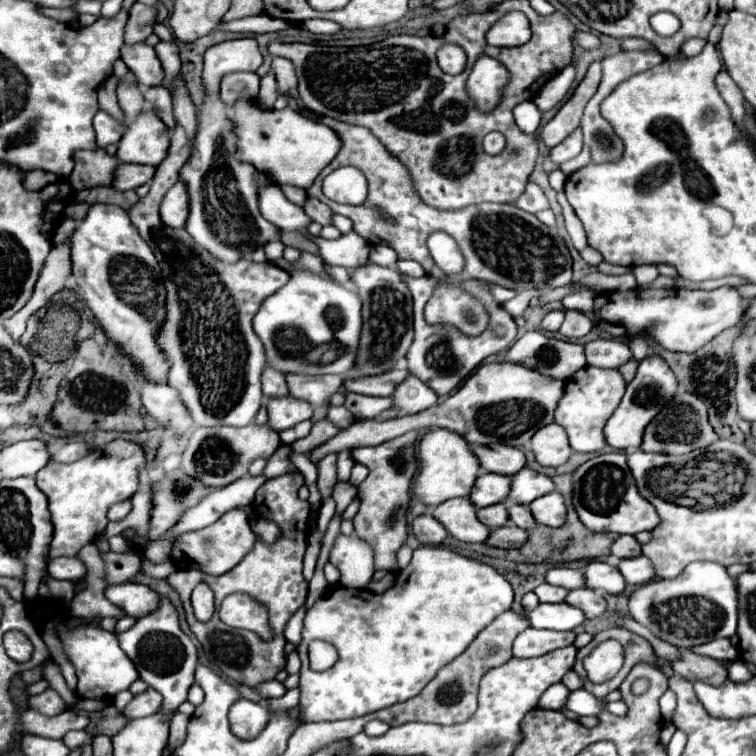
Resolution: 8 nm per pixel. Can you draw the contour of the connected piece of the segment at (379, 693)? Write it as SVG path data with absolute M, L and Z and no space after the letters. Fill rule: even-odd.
M421 545L414 550L412 562L396 572L396 584L384 594L374 594L368 588L354 590L338 586L328 598L318 600L304 618L302 642L298 648L302 660L300 710L304 722L358 718L418 696L442 666L460 656L480 630L502 614L502 610L512 606L512 600L514 592L510 582L492 566L460 556L442 545ZM312 640L330 642L338 650L338 662L332 668L314 672L308 666L308 644Z

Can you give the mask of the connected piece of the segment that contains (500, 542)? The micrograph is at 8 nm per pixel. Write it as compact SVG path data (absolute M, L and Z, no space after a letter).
M502 526L496 530L490 530L490 536L486 544L496 548L520 548L528 538L528 532L516 526Z

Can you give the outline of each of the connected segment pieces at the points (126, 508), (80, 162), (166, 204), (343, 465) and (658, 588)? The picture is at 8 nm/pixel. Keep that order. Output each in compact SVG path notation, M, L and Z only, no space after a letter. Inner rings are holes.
M130 500L120 502L120 504L114 504L114 506L110 508L110 512L108 512L108 518L110 518L110 520L120 520L120 518L124 518L128 512L130 512Z
M78 150L74 152L74 170L70 174L72 192L80 192L84 188L94 186L110 186L112 172L118 166L118 160L106 154L106 150Z
M176 182L160 204L160 218L168 228L184 228L188 216L188 194L182 182Z
M344 448L344 450L338 452L338 480L342 480L342 482L350 480L350 470L354 466L352 450L354 448Z
M692 562L682 574L672 580L652 580L642 584L640 590L628 596L630 616L642 626L650 628L660 640L678 646L692 648L714 638L730 638L736 634L736 586L728 576L726 566L716 562Z

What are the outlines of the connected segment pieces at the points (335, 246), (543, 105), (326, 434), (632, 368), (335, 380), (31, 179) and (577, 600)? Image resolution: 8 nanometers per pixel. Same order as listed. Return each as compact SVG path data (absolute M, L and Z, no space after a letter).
M356 232L344 234L340 238L336 238L336 240L314 238L314 242L322 250L324 262L328 262L332 266L344 266L348 270L356 270L358 266L368 264L366 240L362 236L358 236Z
M570 64L570 66L566 66L566 70L562 70L554 78L550 78L550 82L546 82L546 86L542 86L540 94L534 98L540 112L554 108L564 98L564 94L570 90L570 86L574 82L574 74L576 74L576 68Z
M320 420L312 426L312 432L306 438L294 442L294 450L296 452L310 452L312 448L316 448L318 444L324 444L326 440L330 440L336 434L338 434L338 428L330 420Z
M636 360L624 362L624 364L618 368L618 372L620 372L620 374L622 374L622 378L626 380L626 384L634 380L634 376L636 376L636 370L638 370L638 362L636 362Z
M288 374L288 390L294 398L306 400L312 406L330 406L330 396L336 394L342 386L342 376L306 376L306 374Z
M32 170L24 176L24 188L26 190L42 190L44 186L48 186L52 182L56 182L54 174L42 174L42 172L36 172L36 170Z
M578 588L578 590L570 590L566 596L566 602L572 606L578 606L580 610L584 610L586 618L598 618L606 612L606 600L604 594L598 590L590 590L590 588Z

